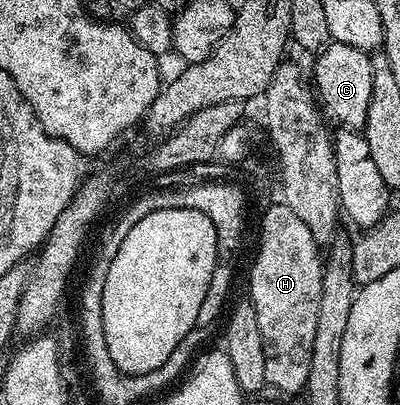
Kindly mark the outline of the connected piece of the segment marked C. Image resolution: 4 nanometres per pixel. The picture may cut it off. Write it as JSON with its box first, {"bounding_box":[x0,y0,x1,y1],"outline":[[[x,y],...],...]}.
{"bounding_box":[310,41,374,131],"outline":[[[329,41],[315,58],[316,67],[313,68],[312,74],[310,70],[310,78],[314,83],[314,94],[319,105],[326,111],[327,117],[340,122],[336,124],[343,129],[363,131],[366,112],[370,112],[370,88],[374,88],[372,54],[367,50],[350,48],[350,44]]]}

